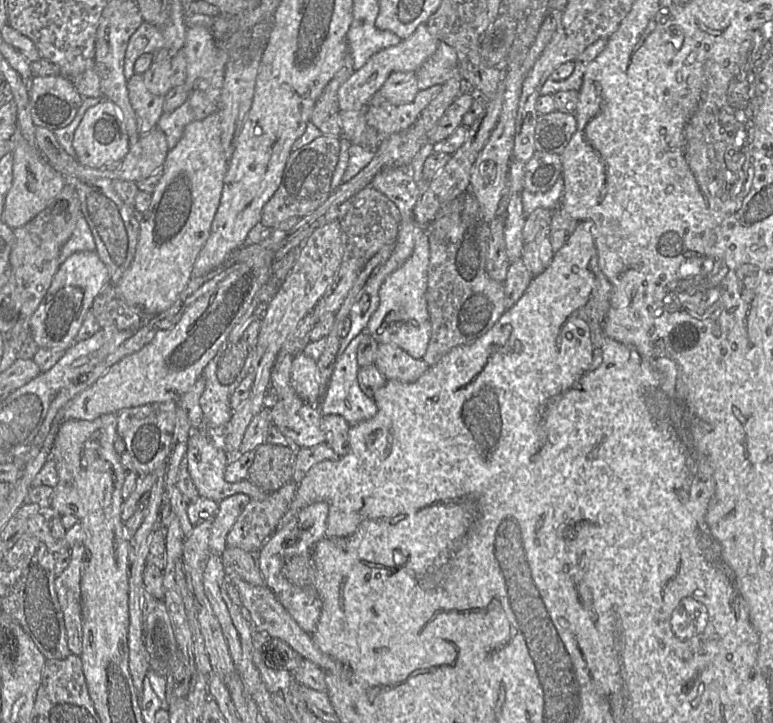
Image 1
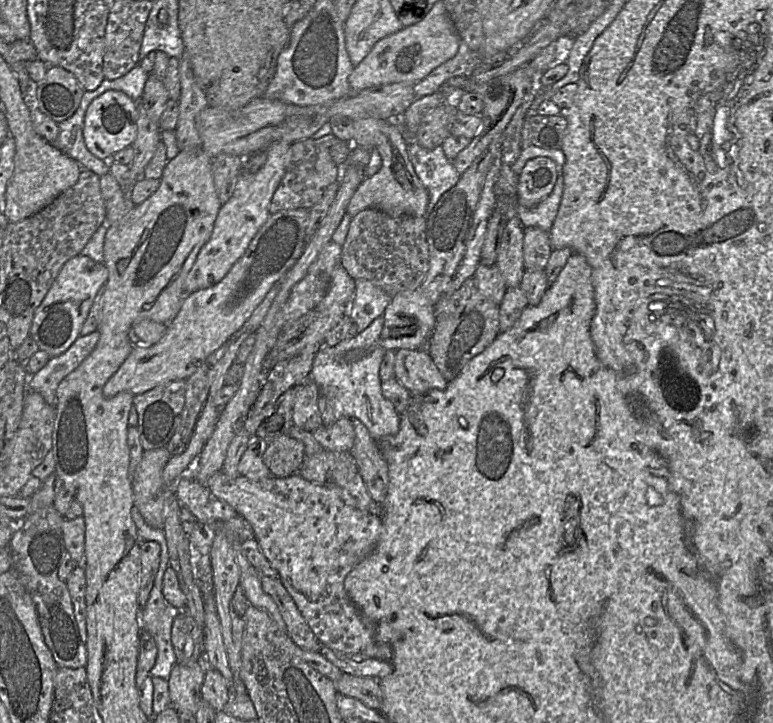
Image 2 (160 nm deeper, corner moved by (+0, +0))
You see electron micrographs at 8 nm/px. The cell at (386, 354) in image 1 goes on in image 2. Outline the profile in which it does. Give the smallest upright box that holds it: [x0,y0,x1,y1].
[394,349,448,395]

